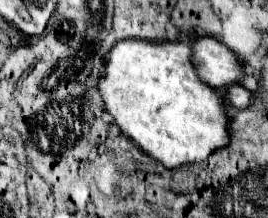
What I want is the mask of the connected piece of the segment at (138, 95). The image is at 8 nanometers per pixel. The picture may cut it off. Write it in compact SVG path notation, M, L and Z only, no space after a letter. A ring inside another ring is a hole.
M118 41L108 53L104 73L96 85L104 101L104 111L114 117L120 131L168 169L204 161L210 153L228 145L228 113L224 101L194 73L190 45L186 43Z

